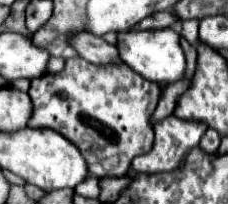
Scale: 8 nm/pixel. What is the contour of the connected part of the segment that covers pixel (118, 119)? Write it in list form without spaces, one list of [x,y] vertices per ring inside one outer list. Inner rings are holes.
[[[71,58],[63,72],[31,80],[33,114],[27,126],[61,132],[81,150],[91,176],[125,176],[131,160],[153,146],[149,116],[157,108],[159,92],[155,82],[141,78],[123,62],[121,66],[95,66],[83,58]]]

